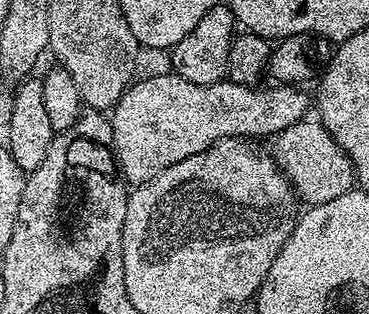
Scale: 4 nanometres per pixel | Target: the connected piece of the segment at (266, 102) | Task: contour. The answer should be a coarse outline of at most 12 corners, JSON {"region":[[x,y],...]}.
{"region":[[134,79],[111,109],[136,186],[232,136],[310,115],[292,84]]}

